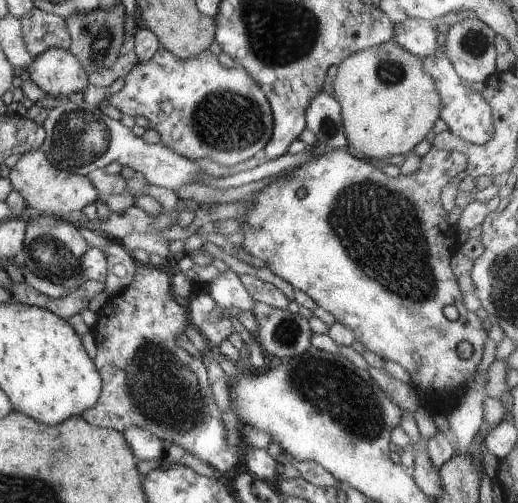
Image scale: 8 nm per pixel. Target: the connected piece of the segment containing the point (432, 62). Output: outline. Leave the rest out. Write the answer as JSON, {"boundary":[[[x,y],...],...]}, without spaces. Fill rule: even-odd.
{"boundary":[[[435,55],[422,58],[422,66],[428,76],[434,78],[438,96],[440,96],[440,119],[443,120],[448,131],[473,145],[481,145],[488,142],[494,134],[494,119],[490,104],[484,100],[481,92],[472,91],[468,85],[462,84],[462,79],[454,70],[450,60],[445,56]]]}

